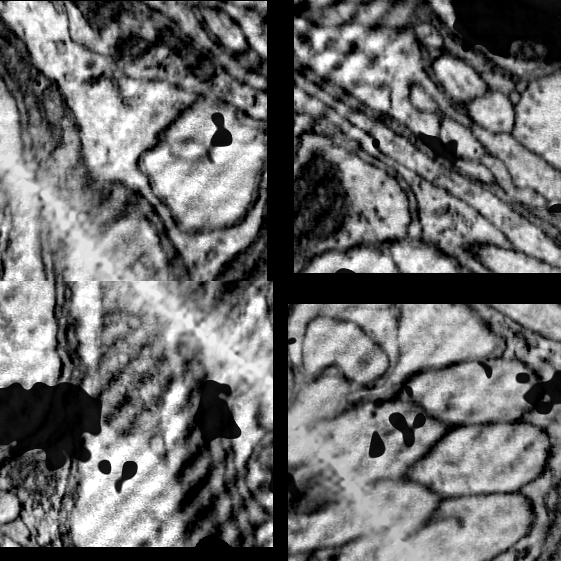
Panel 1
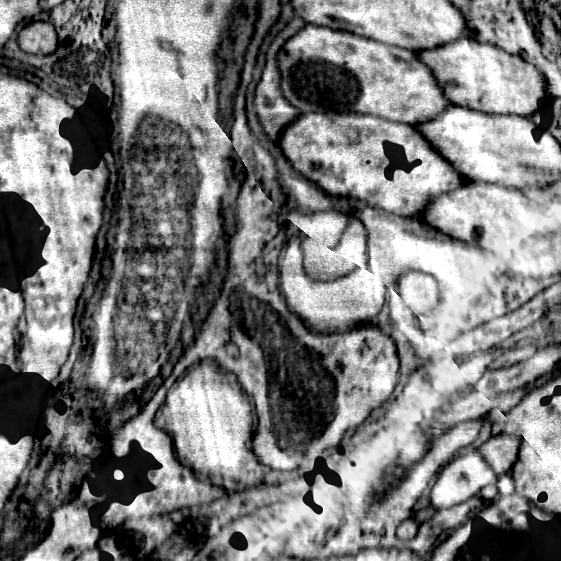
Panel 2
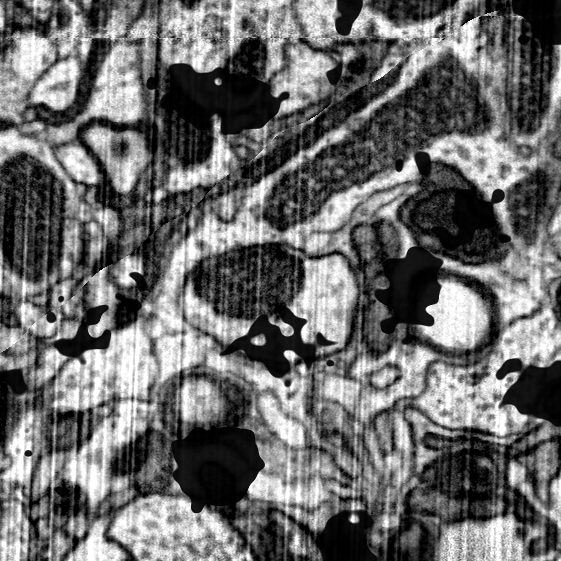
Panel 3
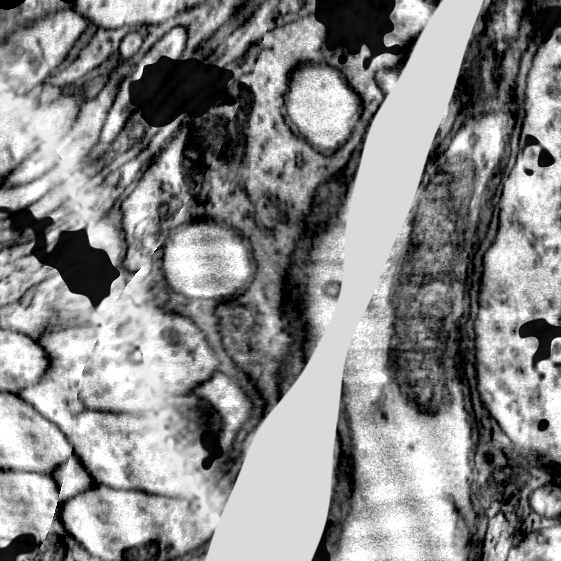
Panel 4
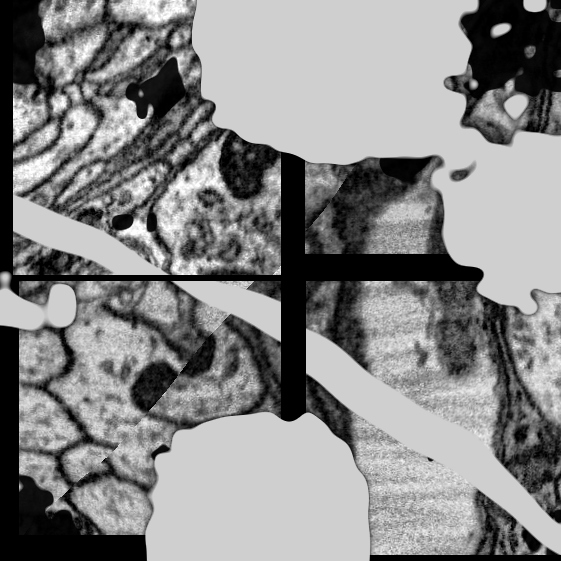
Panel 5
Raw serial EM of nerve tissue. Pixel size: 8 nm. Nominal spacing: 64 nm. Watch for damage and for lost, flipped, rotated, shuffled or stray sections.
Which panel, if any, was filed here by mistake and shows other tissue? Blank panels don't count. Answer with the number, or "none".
3

